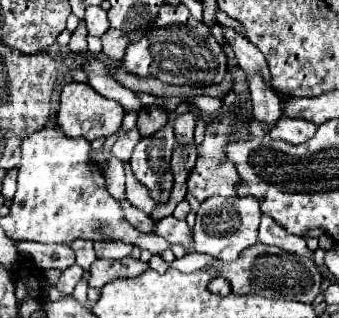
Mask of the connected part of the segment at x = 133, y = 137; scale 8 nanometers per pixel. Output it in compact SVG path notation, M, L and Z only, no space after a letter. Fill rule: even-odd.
M133 128L133 132L129 132L129 134L121 134L119 138L117 138L117 142L113 144L113 156L117 158L117 160L121 160L121 162L129 162L131 160L131 152L133 152L133 148L135 148L135 144L141 140L141 134L137 132L137 128Z

